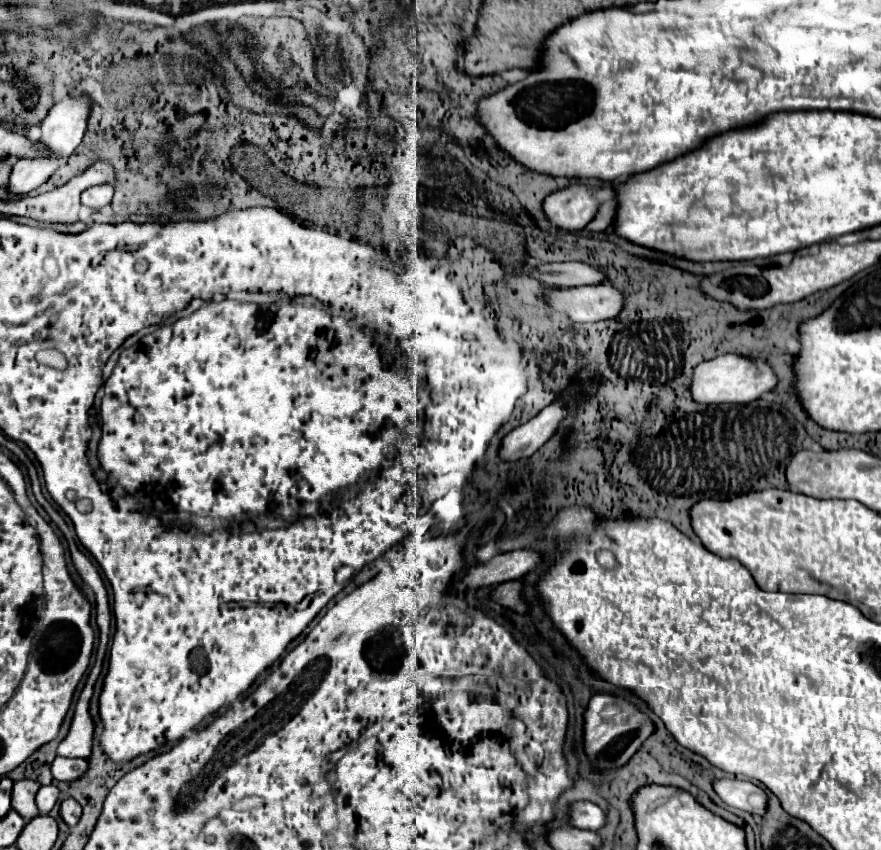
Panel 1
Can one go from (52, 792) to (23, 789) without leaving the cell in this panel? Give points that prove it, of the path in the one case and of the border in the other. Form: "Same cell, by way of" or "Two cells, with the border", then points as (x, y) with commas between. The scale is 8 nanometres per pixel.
Two cells, with the border (40, 814), (38, 807), (35, 803), (35, 797), (36, 792), (38, 792), (41, 785)

